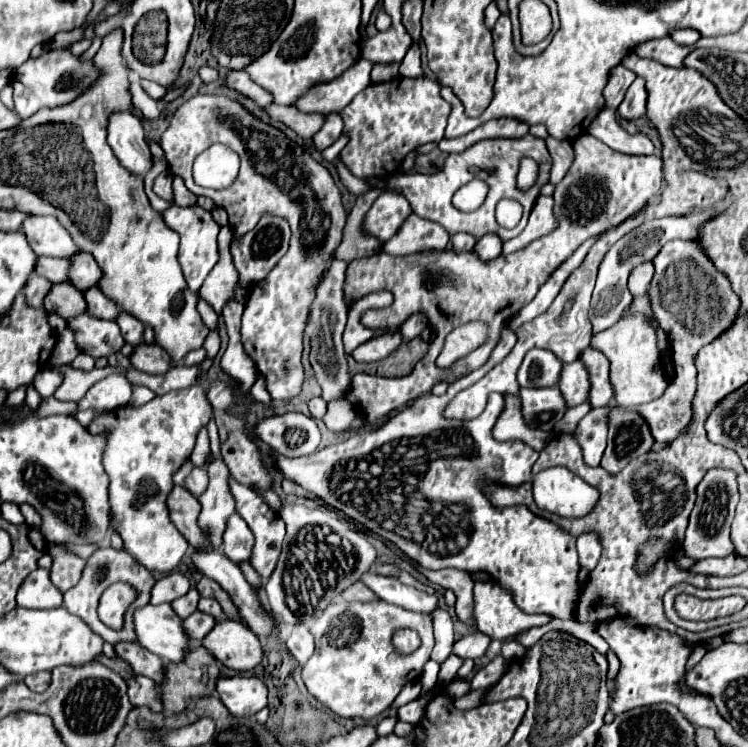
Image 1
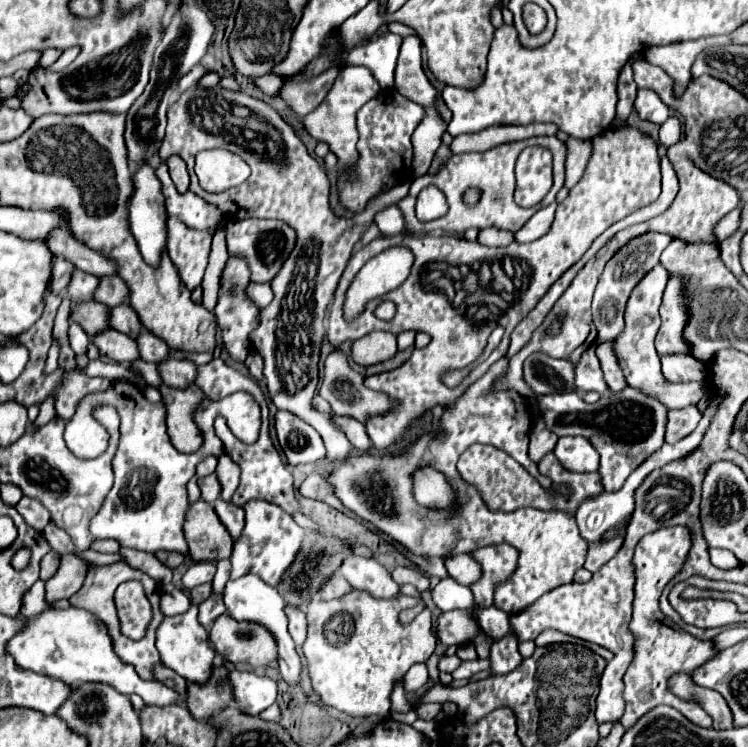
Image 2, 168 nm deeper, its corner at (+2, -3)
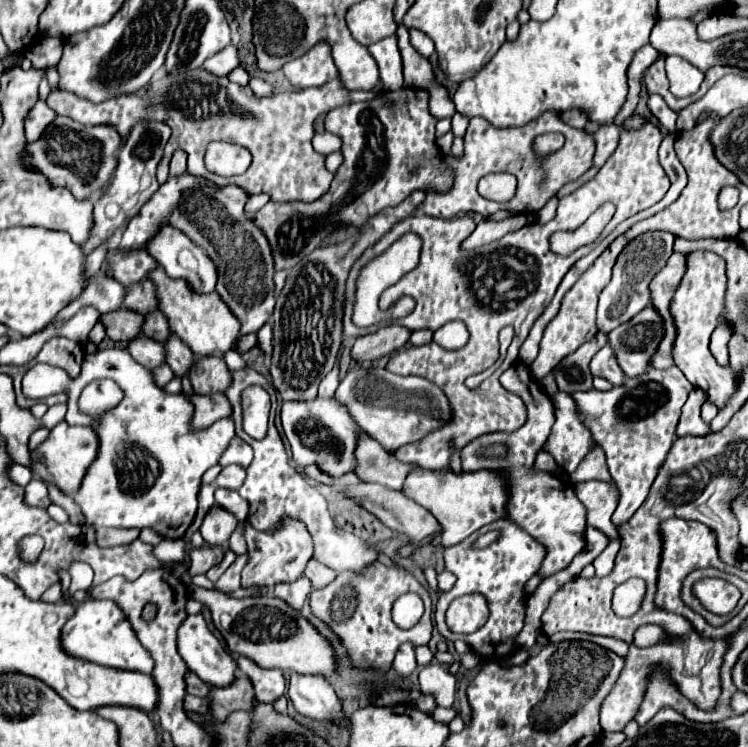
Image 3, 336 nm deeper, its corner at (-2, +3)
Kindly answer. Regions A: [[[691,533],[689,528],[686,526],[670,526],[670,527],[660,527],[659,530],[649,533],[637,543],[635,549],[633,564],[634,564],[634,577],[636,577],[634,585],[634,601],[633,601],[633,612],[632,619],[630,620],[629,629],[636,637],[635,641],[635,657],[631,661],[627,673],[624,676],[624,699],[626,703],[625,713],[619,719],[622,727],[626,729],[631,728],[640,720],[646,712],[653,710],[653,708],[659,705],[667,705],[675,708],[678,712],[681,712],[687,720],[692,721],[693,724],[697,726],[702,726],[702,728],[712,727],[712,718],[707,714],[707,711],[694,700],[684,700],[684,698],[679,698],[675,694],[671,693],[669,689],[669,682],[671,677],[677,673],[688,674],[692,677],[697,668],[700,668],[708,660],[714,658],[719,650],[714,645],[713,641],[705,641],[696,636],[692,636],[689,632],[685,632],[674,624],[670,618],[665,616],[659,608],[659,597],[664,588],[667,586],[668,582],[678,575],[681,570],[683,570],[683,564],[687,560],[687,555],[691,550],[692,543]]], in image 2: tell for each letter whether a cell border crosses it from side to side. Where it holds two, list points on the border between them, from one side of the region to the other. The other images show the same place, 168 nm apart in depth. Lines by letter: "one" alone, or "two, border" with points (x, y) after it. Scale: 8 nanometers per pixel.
A: one

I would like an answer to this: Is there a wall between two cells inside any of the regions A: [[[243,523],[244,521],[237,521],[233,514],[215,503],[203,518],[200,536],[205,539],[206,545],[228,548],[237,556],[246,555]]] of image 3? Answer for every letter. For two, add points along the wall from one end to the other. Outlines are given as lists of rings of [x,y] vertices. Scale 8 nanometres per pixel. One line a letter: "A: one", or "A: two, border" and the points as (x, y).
A: two, border (239, 521), (228, 538), (227, 547)

